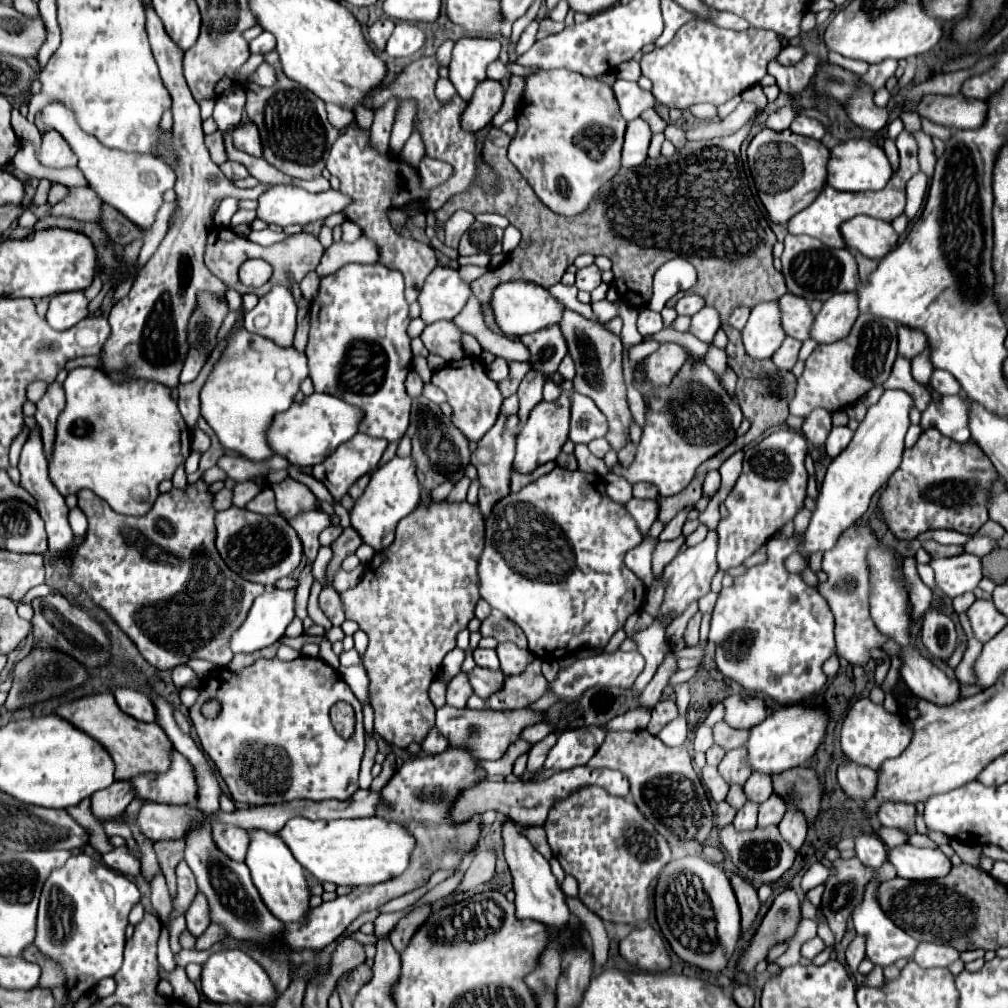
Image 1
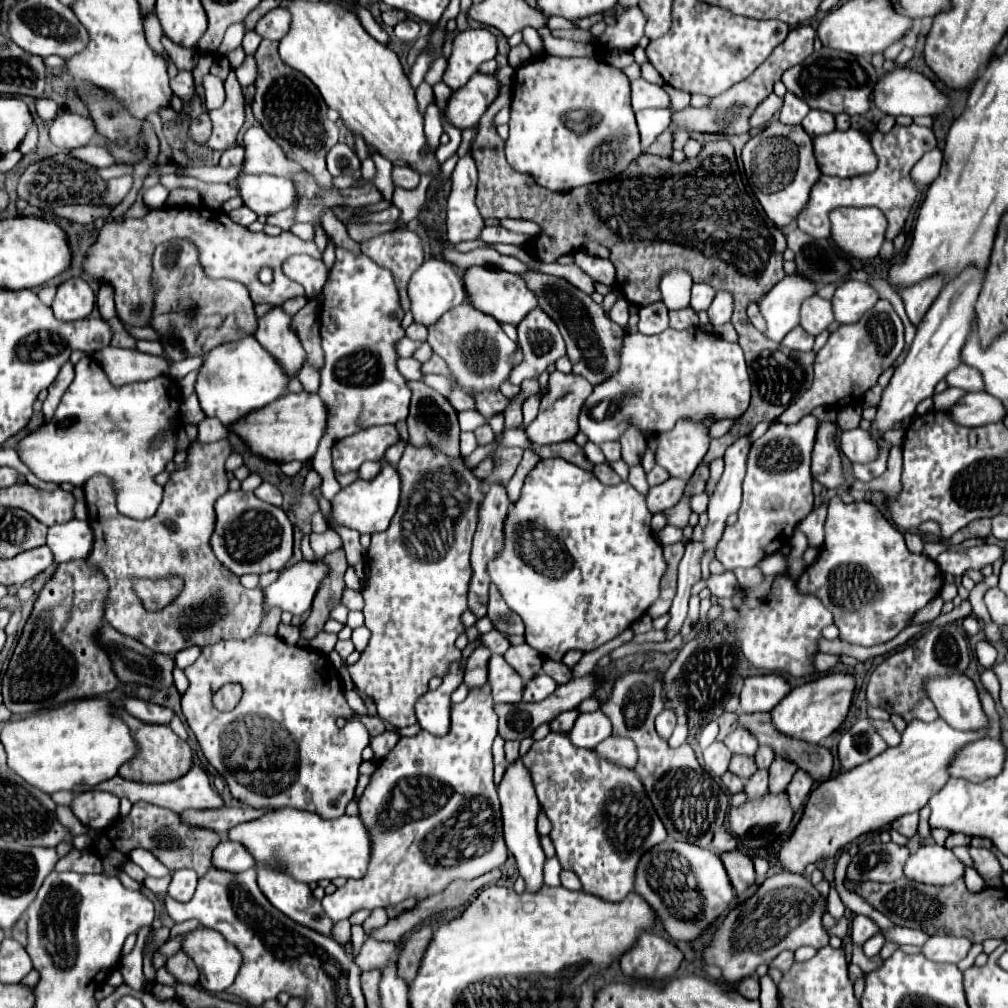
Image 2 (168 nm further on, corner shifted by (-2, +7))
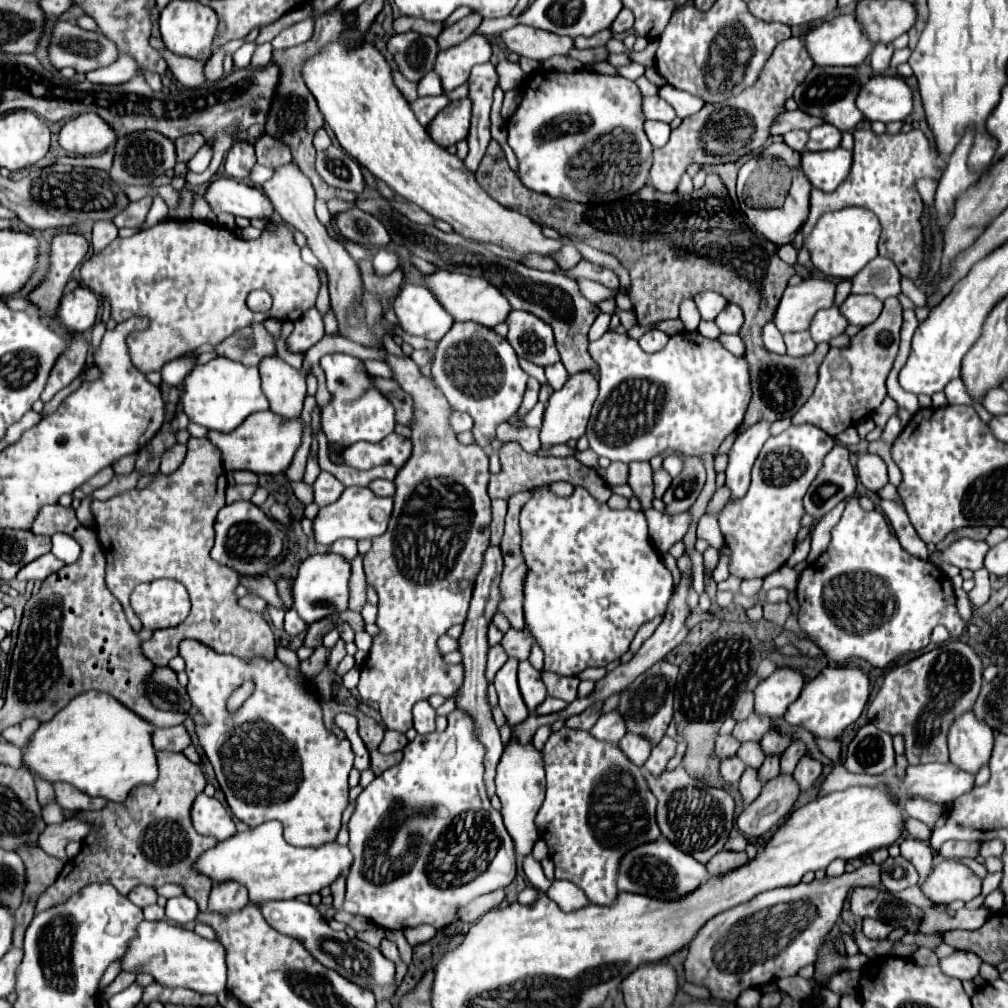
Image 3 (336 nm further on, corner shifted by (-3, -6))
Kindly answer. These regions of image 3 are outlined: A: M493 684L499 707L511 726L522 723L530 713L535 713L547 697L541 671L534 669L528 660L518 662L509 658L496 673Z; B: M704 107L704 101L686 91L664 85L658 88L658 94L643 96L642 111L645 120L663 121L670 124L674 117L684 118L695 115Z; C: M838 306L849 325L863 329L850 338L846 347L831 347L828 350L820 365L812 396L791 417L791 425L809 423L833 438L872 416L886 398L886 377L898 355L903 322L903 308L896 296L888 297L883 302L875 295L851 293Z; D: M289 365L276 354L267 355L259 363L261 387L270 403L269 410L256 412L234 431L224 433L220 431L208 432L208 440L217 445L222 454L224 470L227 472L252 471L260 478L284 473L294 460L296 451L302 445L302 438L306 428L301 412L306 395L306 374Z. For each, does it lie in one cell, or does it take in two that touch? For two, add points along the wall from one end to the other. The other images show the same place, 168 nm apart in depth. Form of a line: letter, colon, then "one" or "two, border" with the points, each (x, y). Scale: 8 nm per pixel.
A: two, border (519, 662), (516, 668), (516, 680), (519, 686), (519, 693), (530, 712)
B: two, border (657, 94), (671, 106), (676, 115)
C: two, border (883, 302), (879, 315), (863, 328)
D: two, border (269, 410), (271, 409), (275, 413), (287, 418), (300, 416)

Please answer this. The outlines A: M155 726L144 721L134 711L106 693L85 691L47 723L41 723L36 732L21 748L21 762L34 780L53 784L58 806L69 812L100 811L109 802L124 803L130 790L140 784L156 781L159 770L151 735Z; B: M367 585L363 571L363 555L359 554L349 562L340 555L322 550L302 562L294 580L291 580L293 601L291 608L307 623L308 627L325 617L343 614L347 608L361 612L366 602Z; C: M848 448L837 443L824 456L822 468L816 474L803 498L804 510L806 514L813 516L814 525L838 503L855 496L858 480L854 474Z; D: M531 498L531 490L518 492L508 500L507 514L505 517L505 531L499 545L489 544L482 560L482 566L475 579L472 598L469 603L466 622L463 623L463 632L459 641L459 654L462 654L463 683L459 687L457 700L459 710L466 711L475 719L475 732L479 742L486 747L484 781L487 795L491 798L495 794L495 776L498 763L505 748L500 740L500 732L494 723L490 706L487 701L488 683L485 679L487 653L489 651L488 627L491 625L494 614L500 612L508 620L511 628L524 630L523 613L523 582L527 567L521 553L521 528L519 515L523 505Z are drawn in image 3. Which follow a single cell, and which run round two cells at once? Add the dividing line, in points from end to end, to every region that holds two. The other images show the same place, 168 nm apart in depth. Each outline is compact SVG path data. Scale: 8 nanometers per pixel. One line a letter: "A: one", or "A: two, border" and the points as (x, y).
A: two, border (52, 783), (65, 782), (92, 797), (105, 797), (109, 801)
B: two, border (351, 562), (348, 580), (348, 607)
C: one
D: two, border (499, 545), (502, 553), (502, 569), (498, 581), (500, 600), (496, 607), (497, 611)

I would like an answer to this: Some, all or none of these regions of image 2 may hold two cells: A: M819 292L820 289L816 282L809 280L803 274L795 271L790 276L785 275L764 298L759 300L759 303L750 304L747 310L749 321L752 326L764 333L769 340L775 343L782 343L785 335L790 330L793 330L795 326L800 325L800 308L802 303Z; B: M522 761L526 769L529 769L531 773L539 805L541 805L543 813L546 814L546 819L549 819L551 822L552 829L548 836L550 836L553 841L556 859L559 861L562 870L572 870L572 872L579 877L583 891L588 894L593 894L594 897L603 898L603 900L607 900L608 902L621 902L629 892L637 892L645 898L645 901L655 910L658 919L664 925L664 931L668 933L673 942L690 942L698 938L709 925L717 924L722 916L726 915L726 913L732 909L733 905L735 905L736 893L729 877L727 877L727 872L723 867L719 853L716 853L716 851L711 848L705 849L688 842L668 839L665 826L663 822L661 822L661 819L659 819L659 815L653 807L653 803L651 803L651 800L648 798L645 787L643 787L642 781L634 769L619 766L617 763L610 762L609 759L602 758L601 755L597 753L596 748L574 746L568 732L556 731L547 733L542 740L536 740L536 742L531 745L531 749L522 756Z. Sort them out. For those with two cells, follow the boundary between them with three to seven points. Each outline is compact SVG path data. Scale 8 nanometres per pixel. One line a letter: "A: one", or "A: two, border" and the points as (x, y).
A: two, border (758, 303), (758, 308), (765, 323), (764, 332)
B: two, border (667, 839), (650, 847), (639, 858), (633, 871), (634, 890)

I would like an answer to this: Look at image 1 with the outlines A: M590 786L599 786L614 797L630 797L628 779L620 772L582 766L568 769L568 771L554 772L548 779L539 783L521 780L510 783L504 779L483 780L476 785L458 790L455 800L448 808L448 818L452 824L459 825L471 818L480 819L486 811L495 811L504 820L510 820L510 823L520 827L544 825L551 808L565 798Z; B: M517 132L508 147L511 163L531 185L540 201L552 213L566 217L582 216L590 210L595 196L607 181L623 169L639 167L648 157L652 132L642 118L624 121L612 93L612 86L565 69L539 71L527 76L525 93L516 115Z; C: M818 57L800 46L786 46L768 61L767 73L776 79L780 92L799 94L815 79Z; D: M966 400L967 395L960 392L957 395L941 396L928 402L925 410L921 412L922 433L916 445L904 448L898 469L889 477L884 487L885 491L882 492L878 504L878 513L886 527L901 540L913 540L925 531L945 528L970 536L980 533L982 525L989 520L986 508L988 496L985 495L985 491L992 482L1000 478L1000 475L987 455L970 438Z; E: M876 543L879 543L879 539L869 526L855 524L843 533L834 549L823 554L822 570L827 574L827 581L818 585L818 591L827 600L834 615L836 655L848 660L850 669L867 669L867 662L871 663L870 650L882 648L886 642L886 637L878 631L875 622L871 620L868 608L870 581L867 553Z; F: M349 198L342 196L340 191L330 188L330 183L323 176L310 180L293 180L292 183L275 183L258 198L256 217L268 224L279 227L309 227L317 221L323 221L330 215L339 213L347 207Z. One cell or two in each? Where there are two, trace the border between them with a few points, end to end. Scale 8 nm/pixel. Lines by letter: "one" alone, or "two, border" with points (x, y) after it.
A: one
B: two, border (626, 122), (619, 154), (620, 167)
C: two, border (807, 51), (803, 58), (791, 65), (783, 64), (777, 57)
D: two, border (922, 430), (934, 427), (945, 436), (958, 442), (966, 442), (971, 439)
E: one
F: two, border (290, 183), (314, 193), (327, 190), (329, 187)

